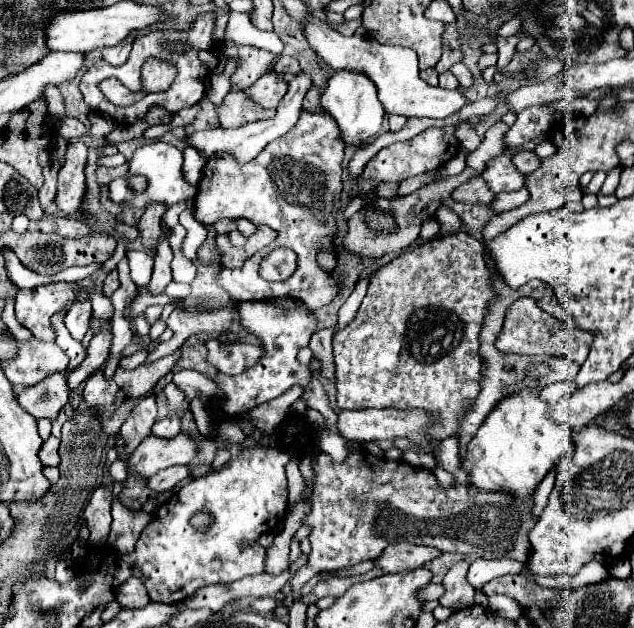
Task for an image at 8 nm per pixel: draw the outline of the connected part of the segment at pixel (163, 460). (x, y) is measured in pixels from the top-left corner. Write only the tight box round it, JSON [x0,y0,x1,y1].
[128,433,196,477]

